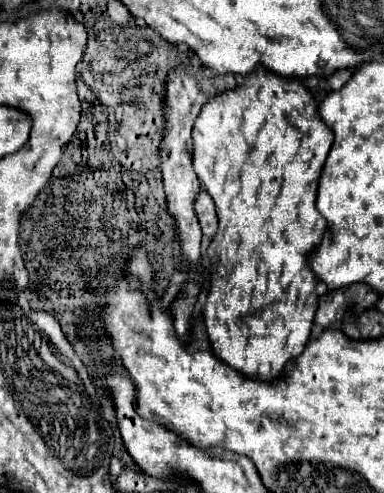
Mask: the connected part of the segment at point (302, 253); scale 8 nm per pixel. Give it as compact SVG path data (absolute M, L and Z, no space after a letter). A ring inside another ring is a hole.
M259 67L245 77L241 87L213 97L203 107L193 127L193 143L195 173L213 197L219 219L217 233L205 253L211 261L211 279L209 297L201 309L211 351L241 375L273 383L281 377L285 363L303 353L311 335L317 279L307 265L307 253L321 241L327 227L325 217L315 207L315 199L333 133L319 119L317 105L301 81L277 77ZM215 261L223 261L223 273L219 273Z

